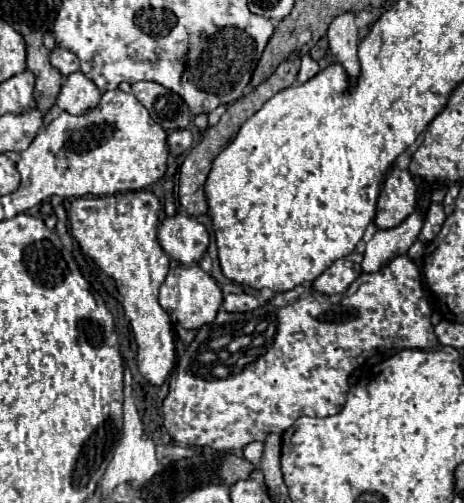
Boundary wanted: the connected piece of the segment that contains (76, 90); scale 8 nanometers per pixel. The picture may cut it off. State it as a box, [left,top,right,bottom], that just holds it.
[56,71,102,115]

